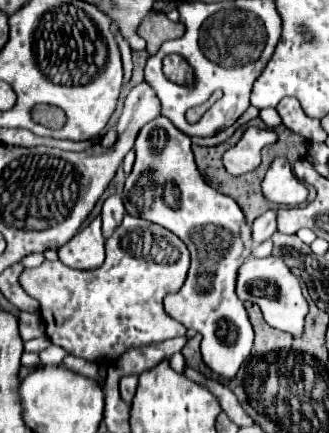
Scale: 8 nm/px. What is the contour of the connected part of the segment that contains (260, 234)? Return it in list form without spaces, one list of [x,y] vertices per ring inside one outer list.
[[[270,209],[266,213],[262,213],[254,223],[252,223],[252,239],[254,243],[262,243],[266,239],[270,239],[276,233],[276,209]]]

